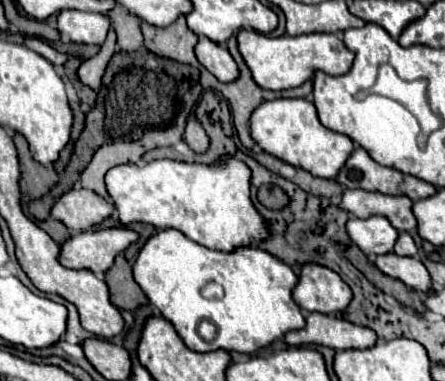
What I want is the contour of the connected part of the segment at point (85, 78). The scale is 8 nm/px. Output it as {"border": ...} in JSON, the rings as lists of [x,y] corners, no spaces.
{"border":[[[110,31],[110,35],[106,37],[106,43],[102,43],[98,55],[94,55],[94,57],[90,57],[90,59],[86,59],[86,61],[80,63],[80,67],[78,67],[78,79],[84,85],[88,85],[90,89],[98,91],[100,79],[102,79],[104,69],[106,69],[110,57],[112,57],[112,53],[114,53],[114,47],[116,47],[116,35],[114,35],[114,31]]]}

